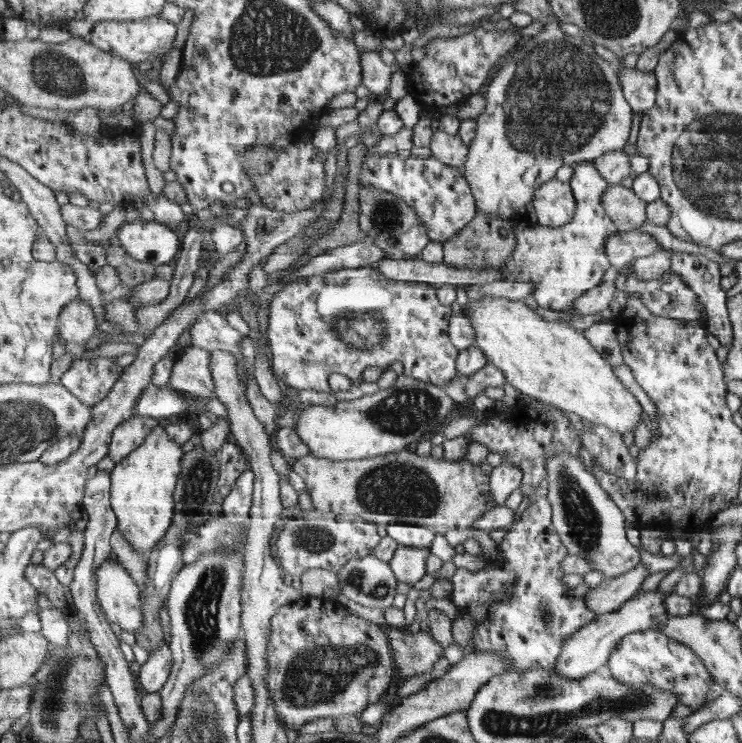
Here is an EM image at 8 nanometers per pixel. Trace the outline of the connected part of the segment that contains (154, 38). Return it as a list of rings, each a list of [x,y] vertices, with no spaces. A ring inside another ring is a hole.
[[[159,15],[139,21],[99,21],[93,22],[92,43],[103,51],[143,67],[153,58],[167,54],[174,46],[178,31],[177,24],[173,24],[167,18],[161,18]]]

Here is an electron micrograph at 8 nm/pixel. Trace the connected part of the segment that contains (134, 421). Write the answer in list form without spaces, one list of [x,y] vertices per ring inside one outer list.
[[[133,416],[119,424],[114,430],[108,456],[115,462],[121,462],[130,452],[141,446],[147,435],[159,424],[158,419]]]

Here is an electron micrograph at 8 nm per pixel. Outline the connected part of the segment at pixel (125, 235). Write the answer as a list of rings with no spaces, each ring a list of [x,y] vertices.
[[[143,219],[123,223],[115,232],[123,248],[132,256],[133,260],[143,262],[148,266],[152,263],[155,266],[169,264],[177,256],[179,238],[167,224],[159,223],[156,220],[146,221]]]

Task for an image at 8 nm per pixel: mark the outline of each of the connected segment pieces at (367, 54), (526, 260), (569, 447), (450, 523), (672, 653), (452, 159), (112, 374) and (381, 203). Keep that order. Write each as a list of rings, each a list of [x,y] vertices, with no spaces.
[[[359,50],[362,57],[363,84],[370,93],[387,96],[391,84],[391,66],[387,66],[377,52]]]
[[[594,161],[575,167],[570,184],[578,203],[573,221],[562,227],[545,227],[539,222],[526,222],[520,218],[515,225],[517,247],[505,264],[509,273],[503,277],[507,282],[533,282],[533,296],[539,306],[557,312],[573,309],[575,299],[603,281],[605,272],[612,266],[605,253],[605,244],[609,236],[619,231],[602,202],[610,184],[597,170]]]
[[[517,400],[514,405],[493,408],[480,415],[481,421],[471,429],[466,439],[478,441],[490,452],[497,452],[502,460],[510,460],[513,466],[523,470],[523,486],[541,486],[547,479],[547,460],[561,452],[581,456],[583,437],[571,430],[571,420],[551,403],[543,401],[525,402]]]
[[[412,448],[345,461],[319,458],[311,454],[294,460],[293,469],[303,478],[314,509],[337,516],[360,516],[365,521],[379,526],[381,532],[385,532],[391,524],[399,523],[423,526],[443,534],[453,529],[471,529],[477,519],[498,505],[491,494],[491,473],[484,474],[479,465],[474,465],[464,457],[456,461],[447,460],[444,456],[438,459],[431,455],[422,457]]]
[[[645,629],[623,637],[619,646],[613,650],[605,672],[613,675],[618,682],[627,687],[655,687],[671,690],[679,696],[679,702],[699,711],[705,706],[707,696],[713,688],[714,675],[706,663],[687,645],[667,637],[663,631]]]
[[[437,130],[429,148],[433,157],[448,165],[463,168],[468,159],[469,150],[459,135]]]
[[[113,357],[79,358],[72,361],[70,368],[62,374],[60,382],[79,400],[93,408],[109,395],[122,377],[124,369]]]
[[[361,187],[360,192],[359,228],[366,235],[373,235],[381,230],[381,233],[390,232],[393,244],[411,260],[421,258],[423,249],[431,242],[427,234],[427,226],[419,220],[417,210],[408,206],[400,197],[378,190],[374,187]]]

